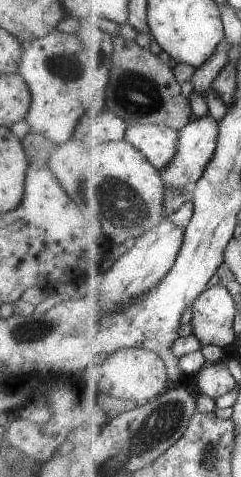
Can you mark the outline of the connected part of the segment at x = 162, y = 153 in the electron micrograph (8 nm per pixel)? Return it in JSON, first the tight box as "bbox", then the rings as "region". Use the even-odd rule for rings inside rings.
{"bbox":[124,124,180,171],"region":[[[131,124],[124,139],[143,151],[151,163],[163,171],[178,154],[180,130],[162,125]]]}

